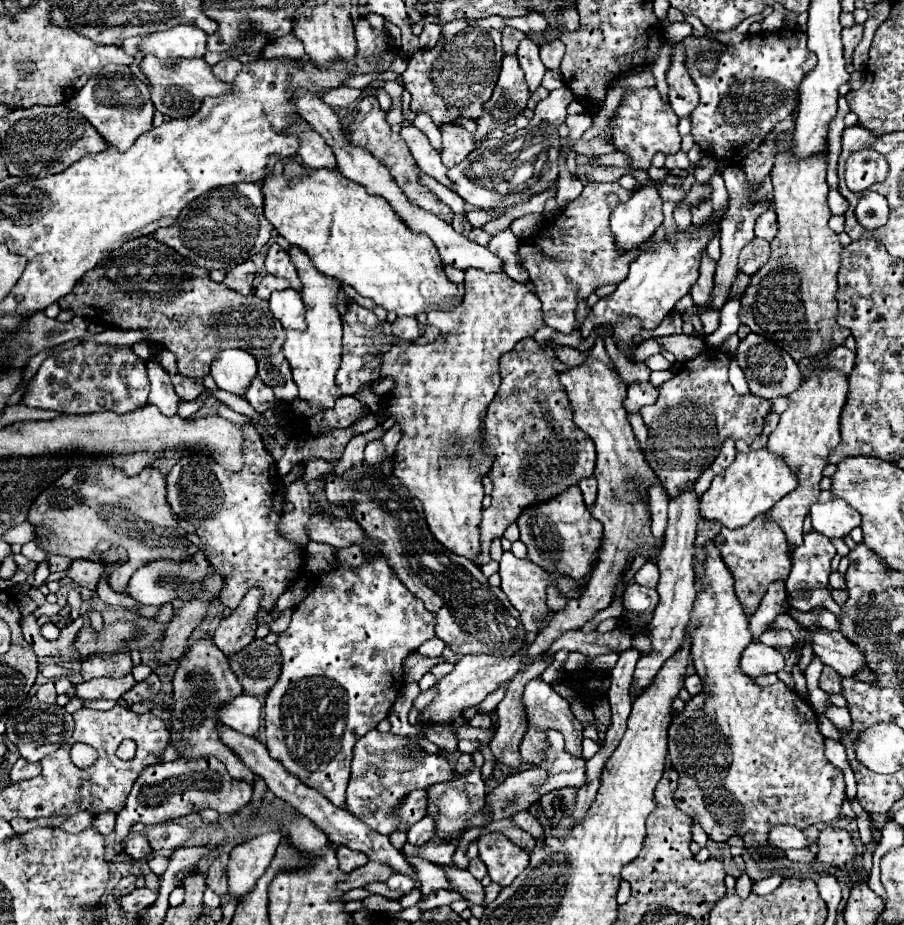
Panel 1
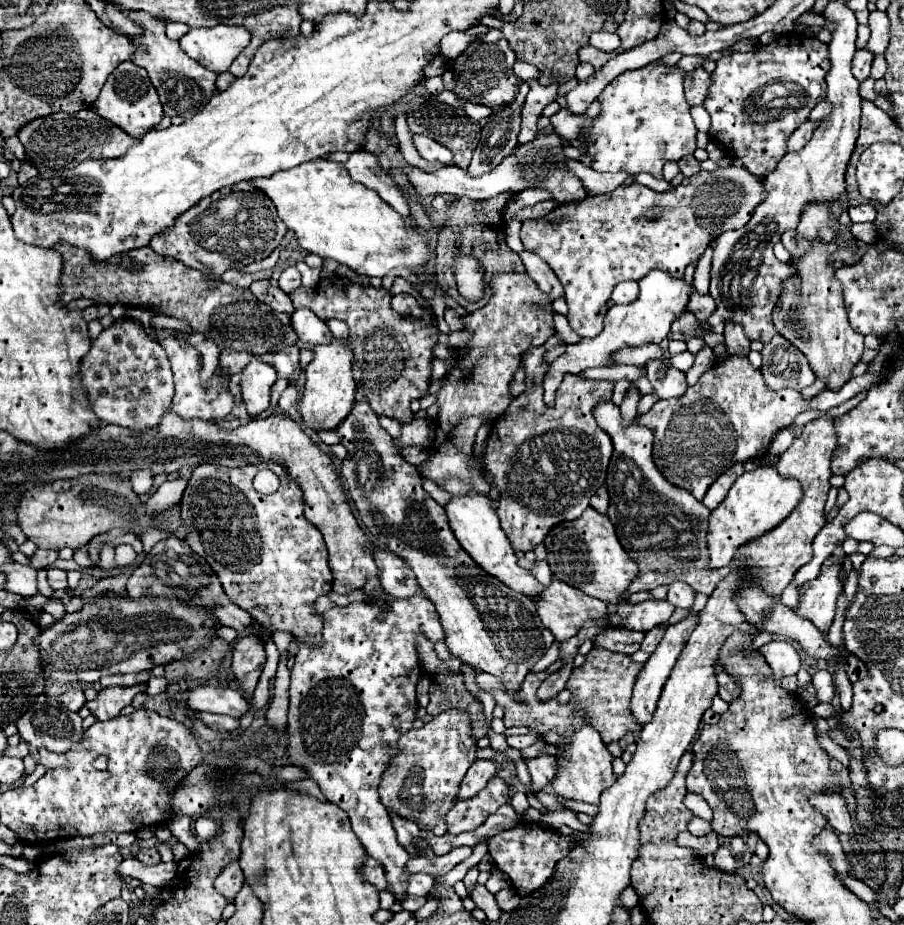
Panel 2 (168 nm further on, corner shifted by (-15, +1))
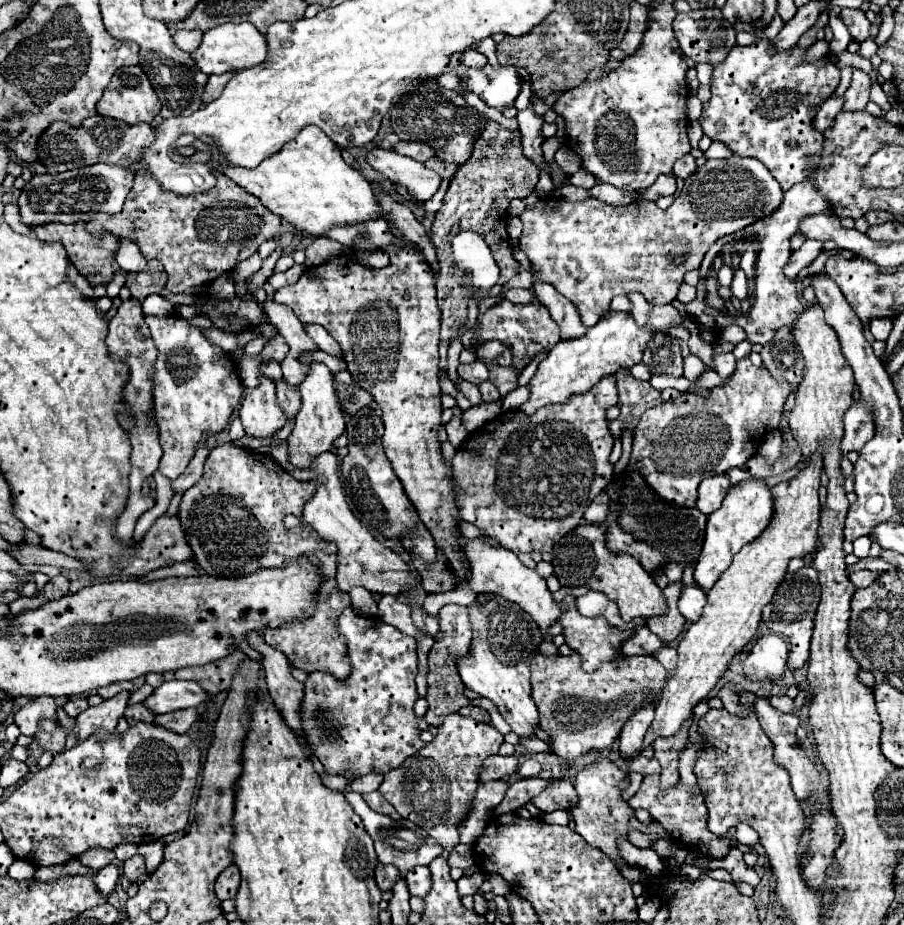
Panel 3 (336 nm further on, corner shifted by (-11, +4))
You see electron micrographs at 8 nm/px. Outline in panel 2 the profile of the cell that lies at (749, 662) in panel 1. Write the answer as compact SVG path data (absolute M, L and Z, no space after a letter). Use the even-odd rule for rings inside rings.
M775 639L767 645L763 645L759 651L763 653L765 661L773 669L775 679L781 679L785 675L795 675L801 669L801 657L789 641Z

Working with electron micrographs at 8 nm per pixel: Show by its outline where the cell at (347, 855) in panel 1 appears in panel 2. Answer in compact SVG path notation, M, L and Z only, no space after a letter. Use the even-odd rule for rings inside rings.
M367 857L367 861L365 861L365 865L361 867L361 871L363 871L363 875L367 877L367 881L369 881L369 883L373 883L379 891L383 891L383 889L387 887L387 879L385 879L383 865L381 865L381 863L377 863L375 859Z

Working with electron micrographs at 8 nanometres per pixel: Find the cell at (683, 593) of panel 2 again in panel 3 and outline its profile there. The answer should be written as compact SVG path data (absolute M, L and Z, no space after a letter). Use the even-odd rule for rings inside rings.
M685 586L679 598L679 612L693 624L703 614L705 606L705 592L695 586Z

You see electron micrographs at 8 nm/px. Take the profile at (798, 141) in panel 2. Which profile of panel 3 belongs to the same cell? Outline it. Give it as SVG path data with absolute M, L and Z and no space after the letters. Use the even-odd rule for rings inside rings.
M831 96L831 98L819 108L819 112L817 112L817 116L815 116L815 122L813 122L815 130L825 132L825 130L833 124L833 120L835 120L835 116L839 114L841 108L843 108L843 96Z

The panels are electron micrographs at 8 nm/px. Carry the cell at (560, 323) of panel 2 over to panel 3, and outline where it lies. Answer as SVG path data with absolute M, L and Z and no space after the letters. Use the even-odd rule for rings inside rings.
M509 288L505 294L503 294L509 302L519 302L519 304L527 304L531 302L533 298L533 292L529 290L521 290L521 288Z

